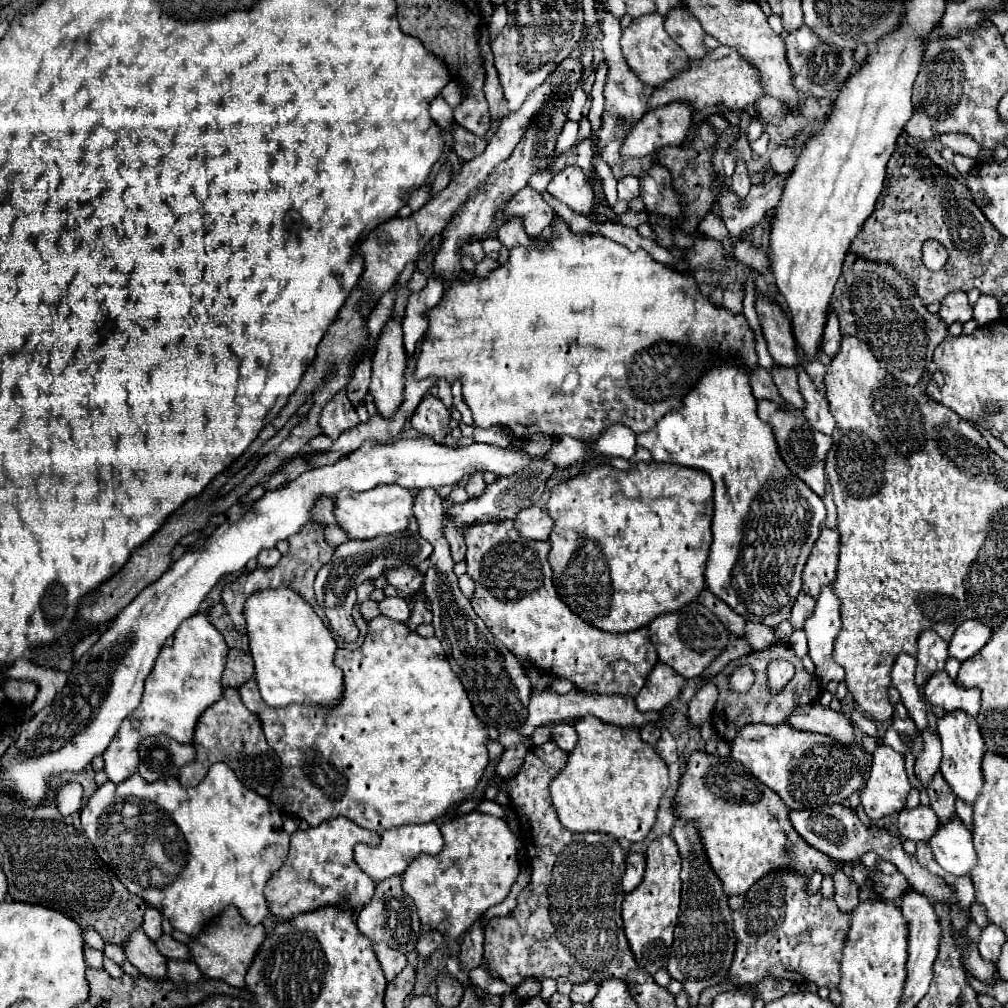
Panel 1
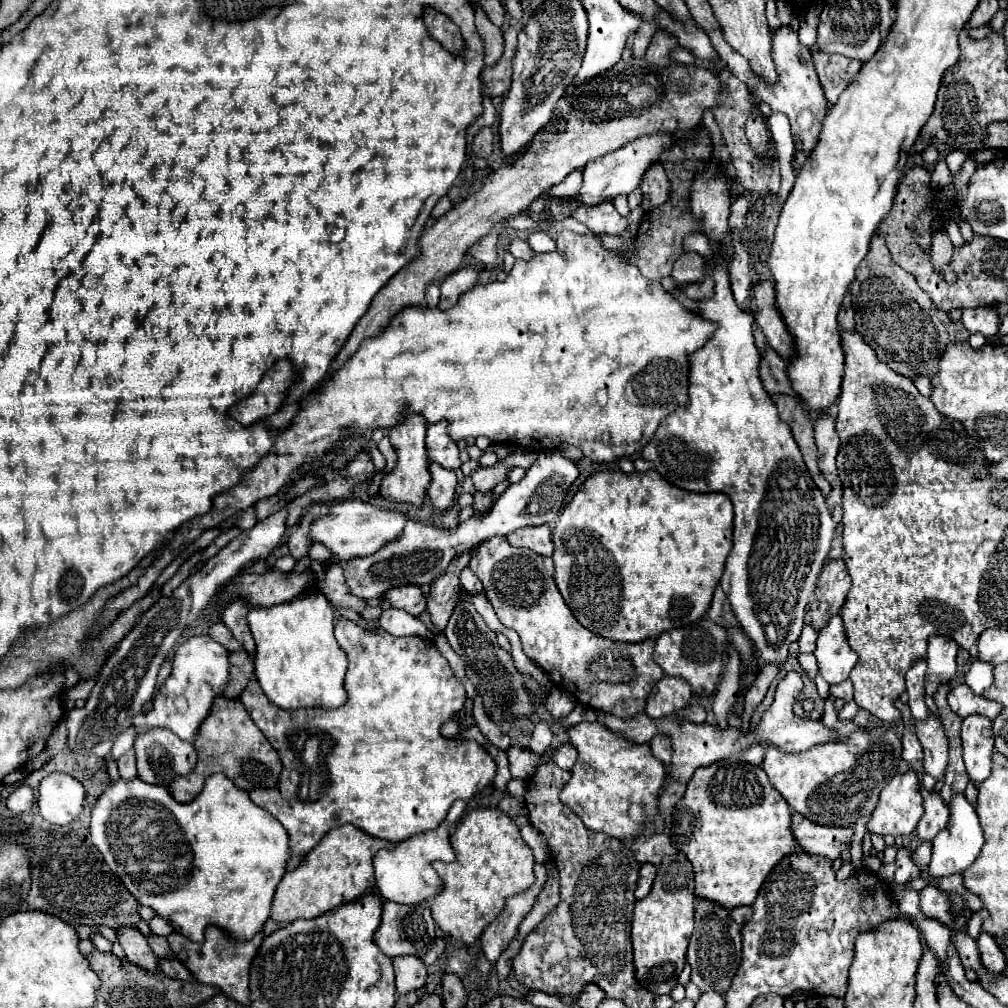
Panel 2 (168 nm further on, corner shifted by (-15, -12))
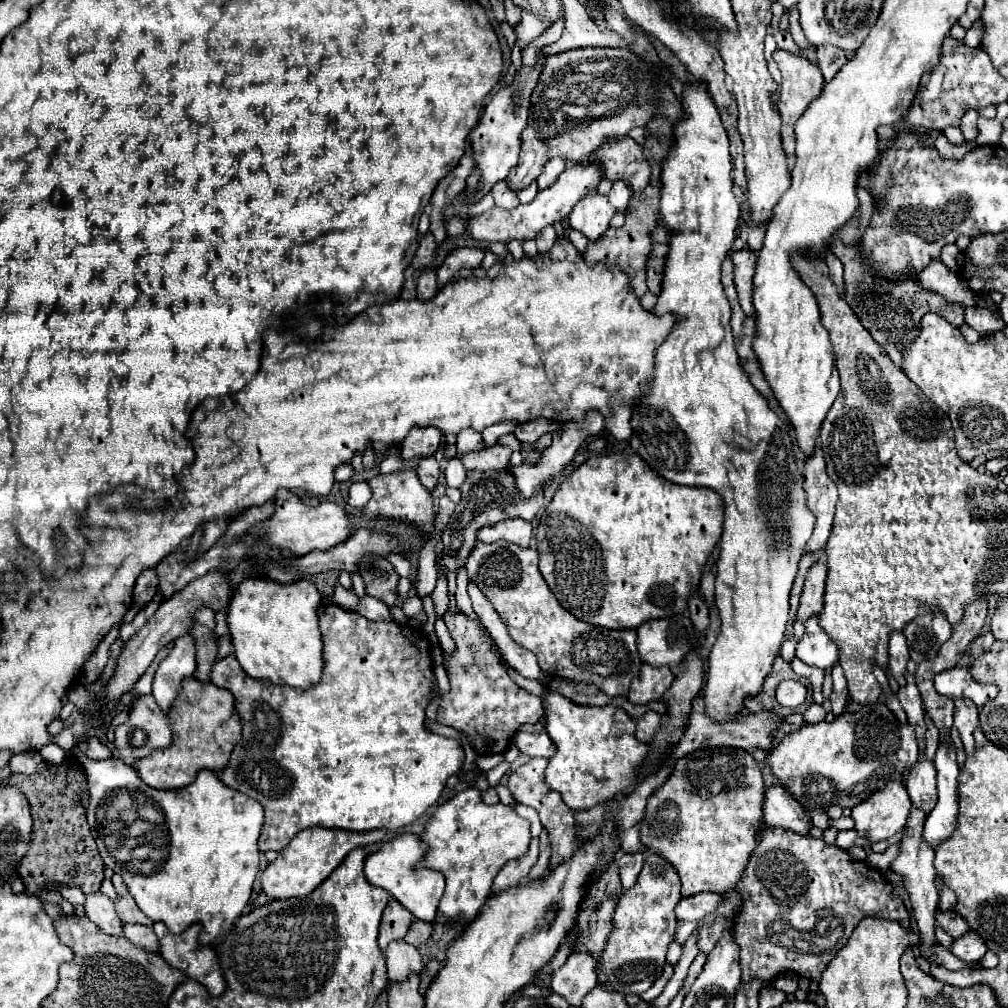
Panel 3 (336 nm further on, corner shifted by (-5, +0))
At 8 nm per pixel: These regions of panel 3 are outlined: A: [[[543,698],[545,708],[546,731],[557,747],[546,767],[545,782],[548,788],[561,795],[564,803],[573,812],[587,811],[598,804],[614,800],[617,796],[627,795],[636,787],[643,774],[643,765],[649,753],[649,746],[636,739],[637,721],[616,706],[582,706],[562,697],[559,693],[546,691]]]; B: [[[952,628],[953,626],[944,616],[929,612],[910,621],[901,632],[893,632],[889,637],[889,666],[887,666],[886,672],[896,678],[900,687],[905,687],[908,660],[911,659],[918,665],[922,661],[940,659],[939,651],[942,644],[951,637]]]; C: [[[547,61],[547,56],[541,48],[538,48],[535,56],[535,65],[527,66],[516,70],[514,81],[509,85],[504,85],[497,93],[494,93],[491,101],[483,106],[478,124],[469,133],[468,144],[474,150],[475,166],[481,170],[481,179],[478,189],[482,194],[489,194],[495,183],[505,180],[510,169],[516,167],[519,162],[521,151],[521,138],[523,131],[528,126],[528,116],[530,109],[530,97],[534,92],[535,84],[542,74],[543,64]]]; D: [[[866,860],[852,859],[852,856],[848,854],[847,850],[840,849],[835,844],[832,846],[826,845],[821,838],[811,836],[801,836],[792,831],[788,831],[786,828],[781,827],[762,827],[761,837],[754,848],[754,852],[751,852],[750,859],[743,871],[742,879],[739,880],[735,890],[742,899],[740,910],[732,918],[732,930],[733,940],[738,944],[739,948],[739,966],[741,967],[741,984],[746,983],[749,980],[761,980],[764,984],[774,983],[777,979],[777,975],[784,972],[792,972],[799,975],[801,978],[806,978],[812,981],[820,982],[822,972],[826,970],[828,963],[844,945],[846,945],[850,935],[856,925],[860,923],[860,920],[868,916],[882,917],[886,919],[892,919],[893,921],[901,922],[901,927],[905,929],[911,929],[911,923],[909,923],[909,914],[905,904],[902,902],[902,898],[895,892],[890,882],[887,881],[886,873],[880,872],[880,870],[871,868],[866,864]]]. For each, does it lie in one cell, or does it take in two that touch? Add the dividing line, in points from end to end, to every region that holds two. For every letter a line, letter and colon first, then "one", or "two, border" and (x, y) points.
A: one
B: two, border (901, 631), (906, 641), (910, 658)
C: one
D: one

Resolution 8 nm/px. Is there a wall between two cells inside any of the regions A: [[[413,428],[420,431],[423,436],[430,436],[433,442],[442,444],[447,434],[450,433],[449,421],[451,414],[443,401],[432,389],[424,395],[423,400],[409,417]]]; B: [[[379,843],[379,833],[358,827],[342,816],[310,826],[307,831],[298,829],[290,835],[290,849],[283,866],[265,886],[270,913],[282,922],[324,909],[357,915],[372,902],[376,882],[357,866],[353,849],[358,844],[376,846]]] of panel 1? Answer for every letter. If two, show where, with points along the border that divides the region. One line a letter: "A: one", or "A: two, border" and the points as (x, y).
A: one
B: one

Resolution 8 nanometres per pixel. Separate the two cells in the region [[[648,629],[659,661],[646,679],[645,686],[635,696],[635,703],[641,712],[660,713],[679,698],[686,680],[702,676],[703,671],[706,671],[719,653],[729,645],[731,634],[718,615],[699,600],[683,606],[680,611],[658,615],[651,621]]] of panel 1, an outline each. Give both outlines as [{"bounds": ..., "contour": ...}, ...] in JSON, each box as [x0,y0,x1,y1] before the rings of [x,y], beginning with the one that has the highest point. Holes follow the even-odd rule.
[{"bounds":[648,600,731,680],"contour":[[[699,600],[683,606],[680,611],[658,615],[651,621],[648,629],[659,661],[667,663],[677,674],[683,675],[685,680],[702,676],[703,671],[726,649],[731,638],[730,631],[718,615]]]},{"bounds":[635,661,685,712],"contour":[[[658,661],[646,679],[645,686],[635,696],[637,709],[641,712],[662,712],[679,698],[685,684],[683,675],[677,674],[667,663]]]}]

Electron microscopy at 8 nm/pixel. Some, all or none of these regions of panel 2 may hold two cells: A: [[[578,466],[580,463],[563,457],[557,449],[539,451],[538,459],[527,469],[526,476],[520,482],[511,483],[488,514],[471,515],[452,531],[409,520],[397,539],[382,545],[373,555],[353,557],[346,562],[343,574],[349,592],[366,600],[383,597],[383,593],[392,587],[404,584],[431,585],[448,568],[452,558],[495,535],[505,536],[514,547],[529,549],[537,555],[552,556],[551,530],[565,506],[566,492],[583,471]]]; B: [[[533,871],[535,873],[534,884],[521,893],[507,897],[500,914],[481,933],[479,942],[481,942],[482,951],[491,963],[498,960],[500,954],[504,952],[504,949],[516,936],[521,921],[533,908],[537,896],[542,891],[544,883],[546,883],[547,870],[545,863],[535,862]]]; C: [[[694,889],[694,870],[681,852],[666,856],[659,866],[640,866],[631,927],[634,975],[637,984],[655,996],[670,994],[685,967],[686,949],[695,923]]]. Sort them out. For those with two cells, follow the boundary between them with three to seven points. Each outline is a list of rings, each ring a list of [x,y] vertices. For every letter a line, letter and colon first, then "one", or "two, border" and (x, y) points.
A: two, border (551, 527), (547, 524), (527, 525), (513, 530), (505, 536)
B: one
C: two, border (657, 866), (649, 891), (637, 900)

